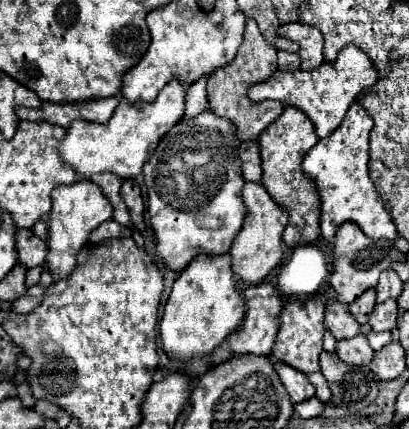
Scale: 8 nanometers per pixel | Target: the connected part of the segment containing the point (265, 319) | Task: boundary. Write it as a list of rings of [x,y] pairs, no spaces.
[[[256,284],[256,286],[248,286],[242,292],[242,298],[246,302],[246,318],[242,322],[242,326],[236,330],[236,334],[228,336],[228,346],[232,350],[232,354],[256,354],[256,356],[270,356],[272,354],[272,344],[276,340],[276,332],[278,332],[278,314],[282,310],[282,296],[278,294],[276,286],[272,284]]]

